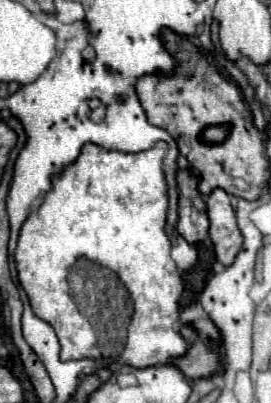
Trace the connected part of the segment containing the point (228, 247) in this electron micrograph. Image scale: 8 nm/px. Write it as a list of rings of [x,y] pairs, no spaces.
[[[216,188],[206,200],[206,208],[210,218],[208,234],[214,246],[214,256],[220,264],[230,266],[242,246],[242,234],[236,226],[230,196],[222,188]]]

